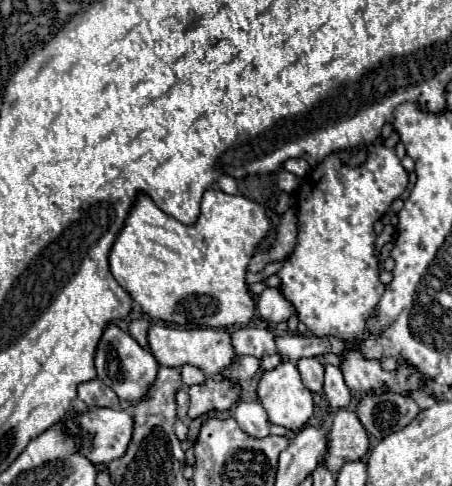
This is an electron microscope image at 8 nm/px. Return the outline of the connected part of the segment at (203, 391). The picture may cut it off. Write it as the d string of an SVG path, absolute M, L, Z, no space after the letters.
M207 377L201 385L189 387L189 417L197 419L203 413L209 411L229 411L233 409L241 399L241 387L233 379L223 377Z

